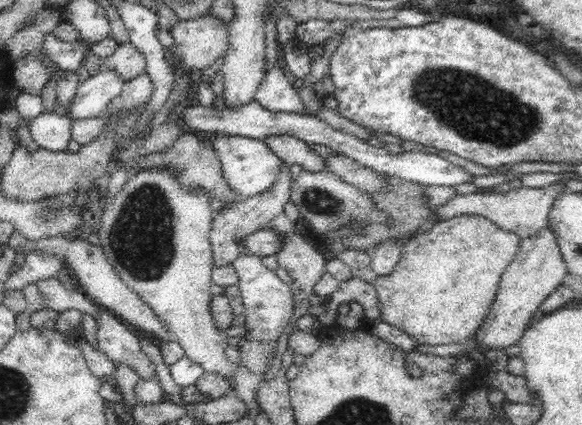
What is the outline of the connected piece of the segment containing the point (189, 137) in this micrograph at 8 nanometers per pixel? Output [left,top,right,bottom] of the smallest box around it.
[137,133,240,205]

